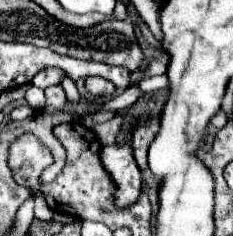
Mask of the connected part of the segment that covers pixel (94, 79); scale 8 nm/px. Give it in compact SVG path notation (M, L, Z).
M89 76L85 80L85 86L93 96L111 96L115 92L115 86L111 84L111 80L101 76Z

